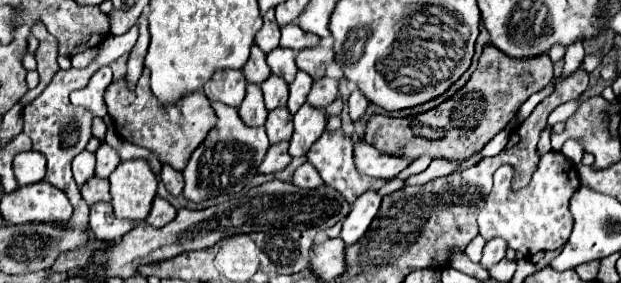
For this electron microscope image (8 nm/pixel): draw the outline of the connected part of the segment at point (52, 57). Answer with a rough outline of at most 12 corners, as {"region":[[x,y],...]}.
{"region":[[38,35],[36,51],[40,83],[28,91],[20,103],[36,99],[56,75],[58,67],[58,41]]}

